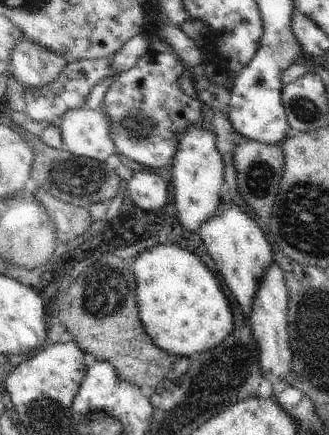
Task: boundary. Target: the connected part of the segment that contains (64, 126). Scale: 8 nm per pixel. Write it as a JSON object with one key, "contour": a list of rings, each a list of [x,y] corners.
{"contour":[[[79,106],[76,109],[70,109],[61,115],[58,122],[63,140],[63,146],[68,152],[73,152],[76,156],[83,156],[105,162],[106,158],[116,151],[116,146],[112,142],[112,125],[110,118],[98,110],[86,110]]]}

